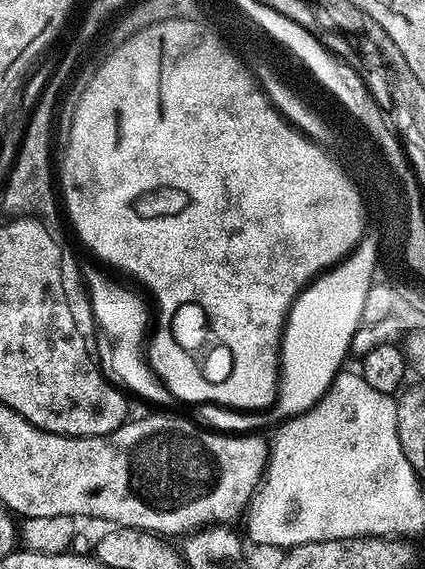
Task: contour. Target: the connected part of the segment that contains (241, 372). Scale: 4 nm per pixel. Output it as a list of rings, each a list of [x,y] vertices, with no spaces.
[[[165,20],[163,24],[153,24],[112,48],[114,50],[106,56],[105,63],[86,84],[85,97],[77,102],[77,113],[73,116],[77,122],[69,126],[69,147],[65,150],[65,159],[59,162],[59,190],[63,195],[63,210],[68,225],[69,222],[73,225],[82,244],[99,261],[142,282],[153,293],[158,306],[156,309],[160,313],[174,311],[177,302],[202,302],[204,310],[209,310],[215,319],[217,334],[225,337],[235,355],[233,379],[215,388],[210,401],[242,412],[268,411],[277,400],[281,379],[281,341],[293,302],[314,278],[352,253],[360,241],[361,206],[355,204],[353,186],[345,182],[339,166],[333,166],[333,162],[329,162],[329,158],[325,158],[324,152],[311,144],[311,140],[305,140],[304,136],[289,130],[277,119],[278,113],[259,92],[254,71],[248,70],[240,57],[216,33],[212,34],[201,20]]]

